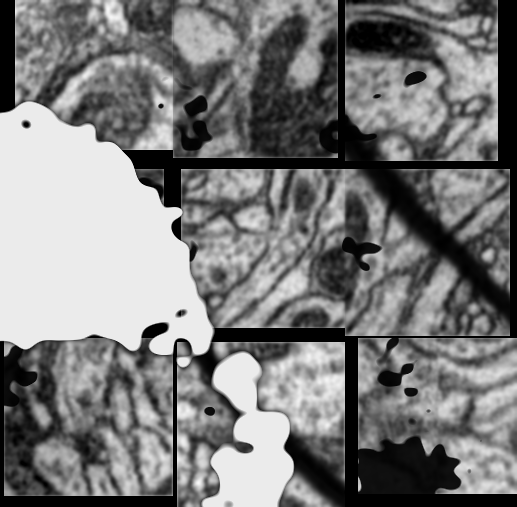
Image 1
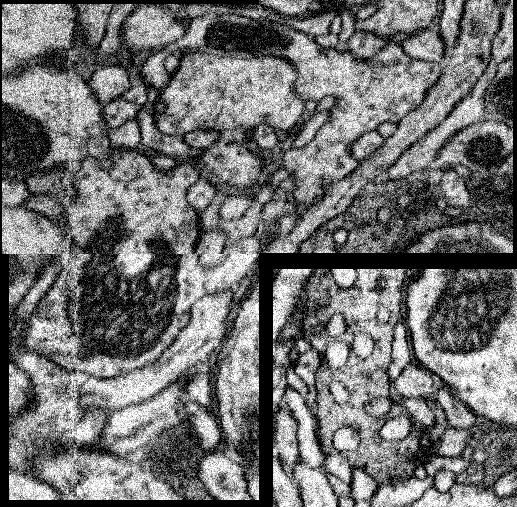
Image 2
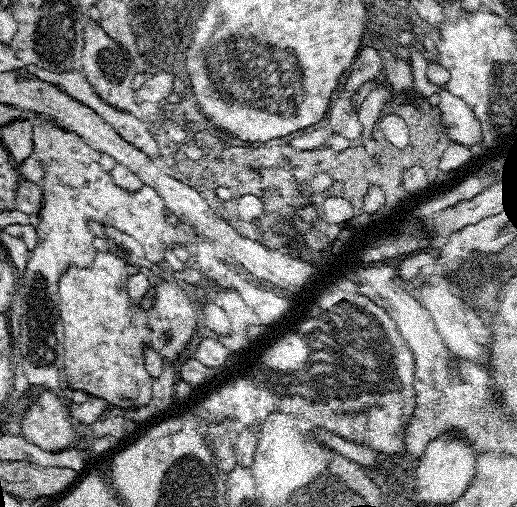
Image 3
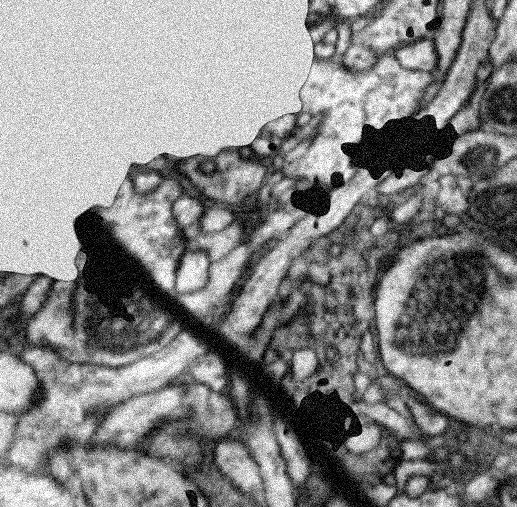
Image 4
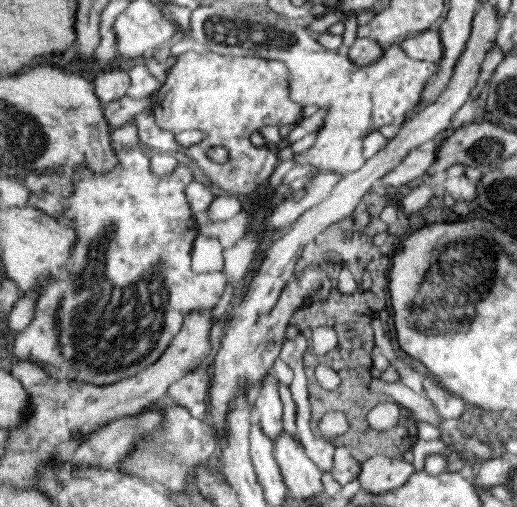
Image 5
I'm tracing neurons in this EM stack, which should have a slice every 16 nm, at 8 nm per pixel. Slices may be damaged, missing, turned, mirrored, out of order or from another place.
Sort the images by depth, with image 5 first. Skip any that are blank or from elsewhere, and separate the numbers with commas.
5, 4, 3, 2, 1

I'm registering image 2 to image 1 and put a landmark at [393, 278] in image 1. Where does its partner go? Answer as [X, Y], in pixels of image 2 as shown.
[213, 295]

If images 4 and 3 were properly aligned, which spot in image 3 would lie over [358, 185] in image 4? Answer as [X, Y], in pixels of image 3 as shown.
[156, 179]

